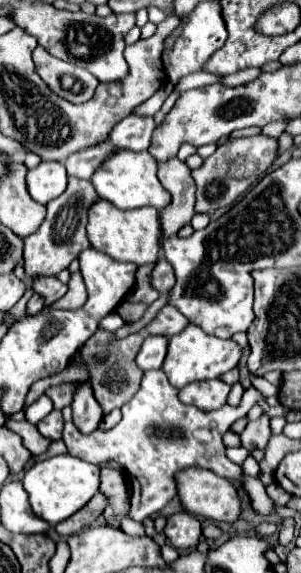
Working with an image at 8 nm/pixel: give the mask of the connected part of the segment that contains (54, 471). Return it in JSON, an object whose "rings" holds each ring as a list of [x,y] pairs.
{"rings":[[[61,454],[35,462],[23,476],[25,492],[29,494],[29,504],[33,512],[49,524],[59,524],[77,510],[81,510],[99,492],[99,466],[79,460],[71,454]]]}

